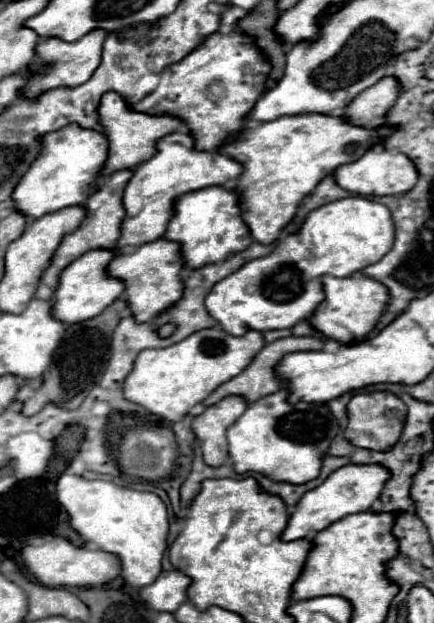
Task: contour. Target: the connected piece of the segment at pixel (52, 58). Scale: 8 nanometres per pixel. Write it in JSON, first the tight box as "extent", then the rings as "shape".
{"extent":[24,29,108,97],"shape":[[[92,29],[88,35],[84,35],[82,39],[74,41],[74,43],[66,43],[62,41],[60,37],[42,37],[36,45],[36,55],[40,59],[40,65],[52,65],[48,71],[40,73],[40,75],[34,75],[30,77],[30,81],[26,83],[24,87],[24,93],[26,97],[38,97],[40,93],[48,91],[48,89],[54,89],[54,87],[60,87],[60,85],[68,85],[68,87],[78,87],[82,83],[86,83],[94,71],[98,69],[100,61],[102,61],[102,45],[108,37],[108,31],[106,29]]]}

